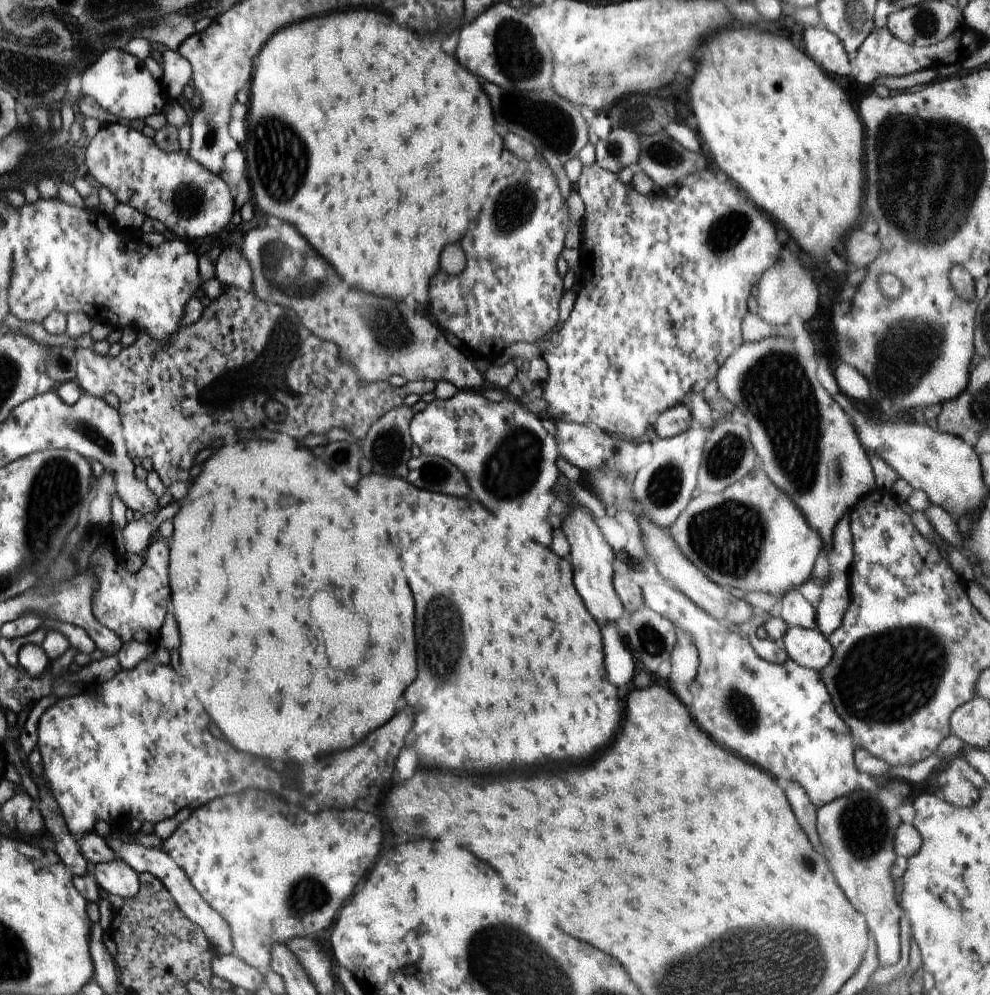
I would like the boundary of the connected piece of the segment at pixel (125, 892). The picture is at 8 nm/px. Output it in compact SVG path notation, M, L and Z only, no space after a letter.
M120 858L109 863L98 863L95 868L96 884L104 896L133 897L139 891L138 875Z

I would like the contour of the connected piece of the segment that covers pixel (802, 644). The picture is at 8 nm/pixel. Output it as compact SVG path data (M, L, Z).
M788 627L781 643L790 659L818 672L833 655L831 642L815 629Z

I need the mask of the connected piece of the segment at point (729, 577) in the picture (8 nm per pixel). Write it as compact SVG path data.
M752 469L719 493L701 492L668 528L683 555L718 586L784 593L818 574L825 542L766 472Z

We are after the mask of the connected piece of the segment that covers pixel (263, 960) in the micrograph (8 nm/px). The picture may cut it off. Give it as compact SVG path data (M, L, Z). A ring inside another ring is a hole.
M246 789L244 792L235 795L221 796L207 802L204 806L192 810L189 818L180 823L176 831L168 839L163 840L163 850L174 860L182 870L188 875L192 886L201 894L201 897L229 924L231 930L232 954L241 958L246 964L253 966L264 975L264 972L271 966L271 946L274 943L284 943L292 937L314 937L318 932L324 936L328 934L328 926L332 920L336 920L336 912L342 908L346 898L354 892L358 880L370 870L370 866L378 860L382 848L382 830L380 830L380 820L374 814L366 814L360 810L320 810L320 816L310 816L306 810L296 808L282 798L268 794L261 790Z

